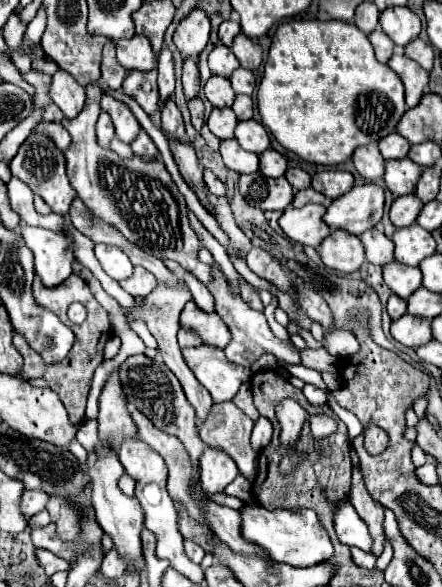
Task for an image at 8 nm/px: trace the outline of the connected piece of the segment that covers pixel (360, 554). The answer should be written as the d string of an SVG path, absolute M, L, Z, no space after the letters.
M350 547L350 549L352 551L353 563L355 563L357 567L363 567L363 569L373 569L373 567L375 567L377 557L375 557L373 553L365 553L365 551L361 551L361 549L357 547Z

